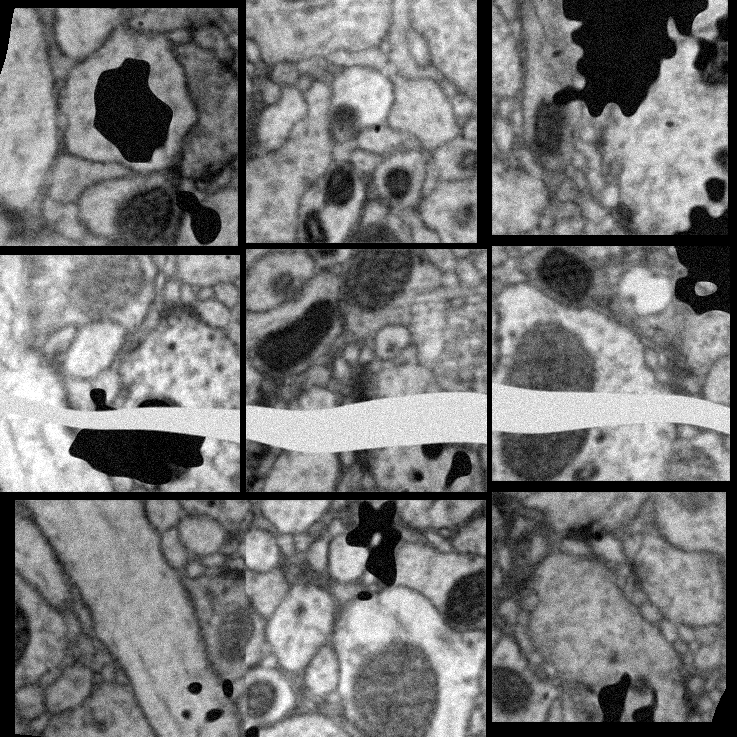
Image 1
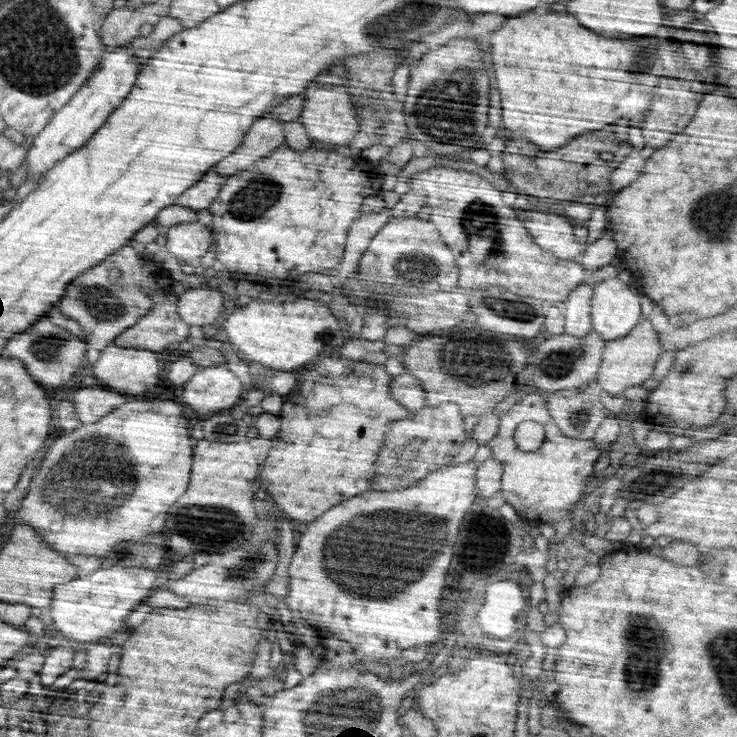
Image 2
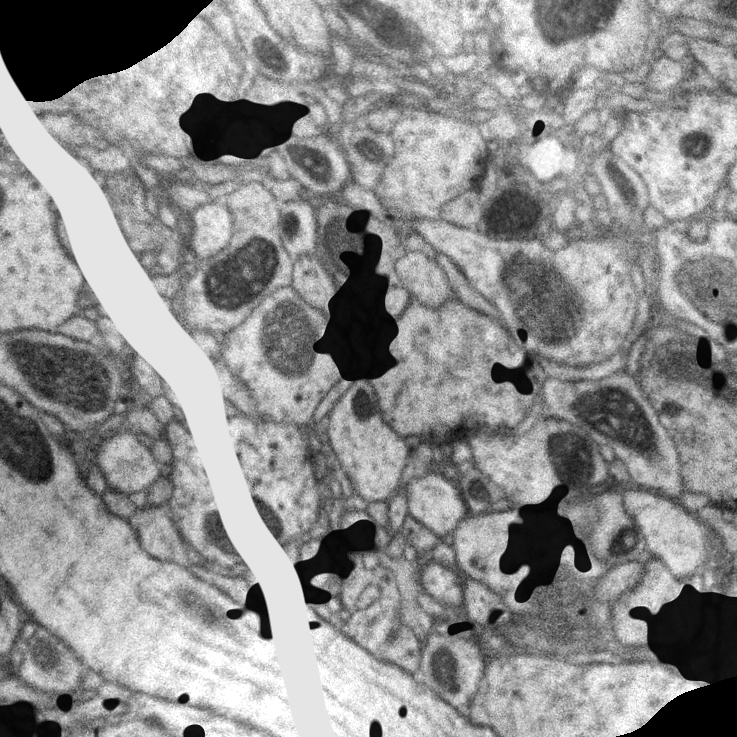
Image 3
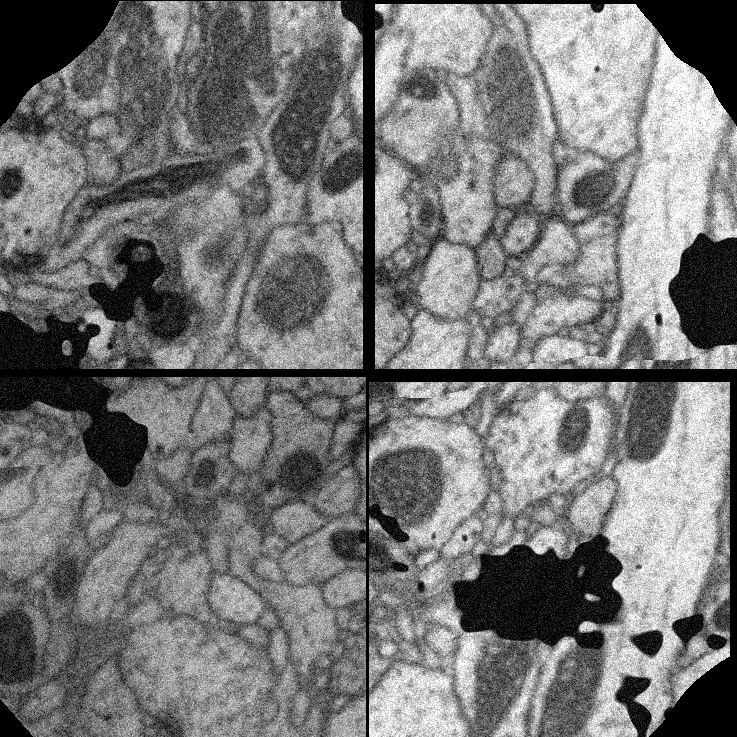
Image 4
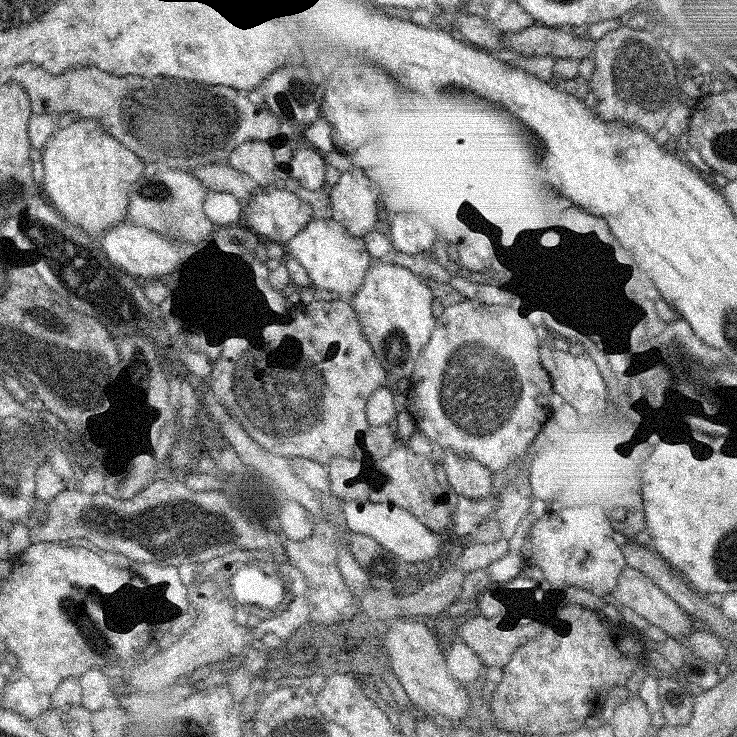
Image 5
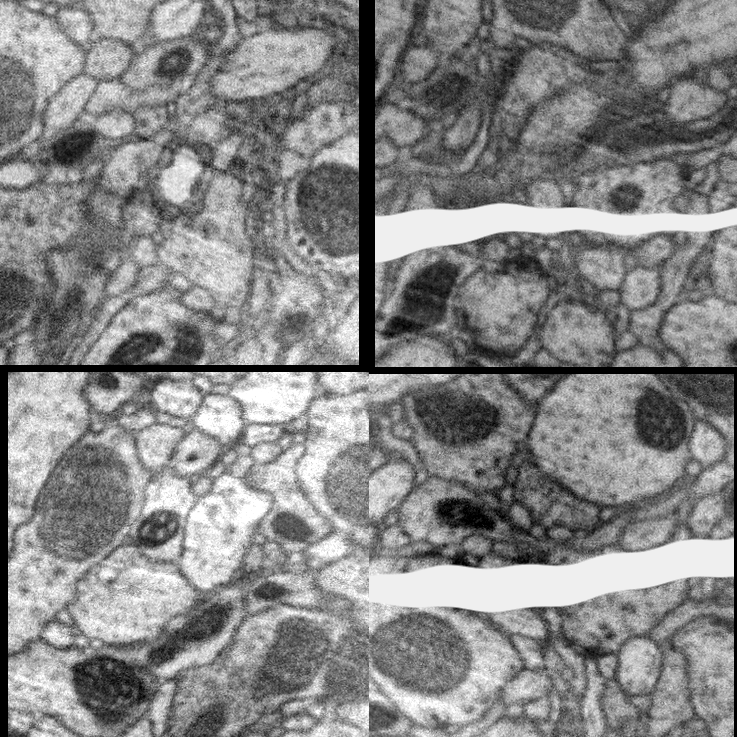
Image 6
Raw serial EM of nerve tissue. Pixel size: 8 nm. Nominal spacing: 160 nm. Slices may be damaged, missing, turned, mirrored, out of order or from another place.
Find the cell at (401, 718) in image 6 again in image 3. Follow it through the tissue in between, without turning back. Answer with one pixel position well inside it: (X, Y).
(374, 457)

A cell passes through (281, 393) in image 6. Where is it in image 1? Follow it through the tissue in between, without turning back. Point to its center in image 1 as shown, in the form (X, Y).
(349, 557)

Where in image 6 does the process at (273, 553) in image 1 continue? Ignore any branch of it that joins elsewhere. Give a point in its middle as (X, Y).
(641, 287)

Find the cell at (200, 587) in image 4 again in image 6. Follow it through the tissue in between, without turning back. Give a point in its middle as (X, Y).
(671, 705)

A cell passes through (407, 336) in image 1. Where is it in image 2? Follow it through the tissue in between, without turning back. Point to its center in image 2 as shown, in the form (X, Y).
(405, 388)

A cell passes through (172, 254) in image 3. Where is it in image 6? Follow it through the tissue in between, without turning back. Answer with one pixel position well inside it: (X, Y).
(550, 504)

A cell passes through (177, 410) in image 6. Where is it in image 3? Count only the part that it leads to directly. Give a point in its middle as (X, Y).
(437, 579)

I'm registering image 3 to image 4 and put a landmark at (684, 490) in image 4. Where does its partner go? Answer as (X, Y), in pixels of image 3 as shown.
(117, 614)

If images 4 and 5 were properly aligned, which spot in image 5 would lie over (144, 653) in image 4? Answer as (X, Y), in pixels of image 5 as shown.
(529, 701)

